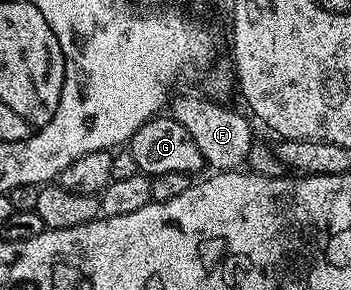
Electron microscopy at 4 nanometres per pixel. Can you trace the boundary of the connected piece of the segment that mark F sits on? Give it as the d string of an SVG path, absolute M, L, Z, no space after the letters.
M186 93L183 97L177 97L169 102L168 115L176 123L180 123L180 127L184 127L188 135L192 135L203 162L207 166L211 165L211 170L214 171L234 171L245 166L249 149L256 140L256 134L250 130L251 118L245 112L237 113L221 100L211 99L206 95L193 97Z

